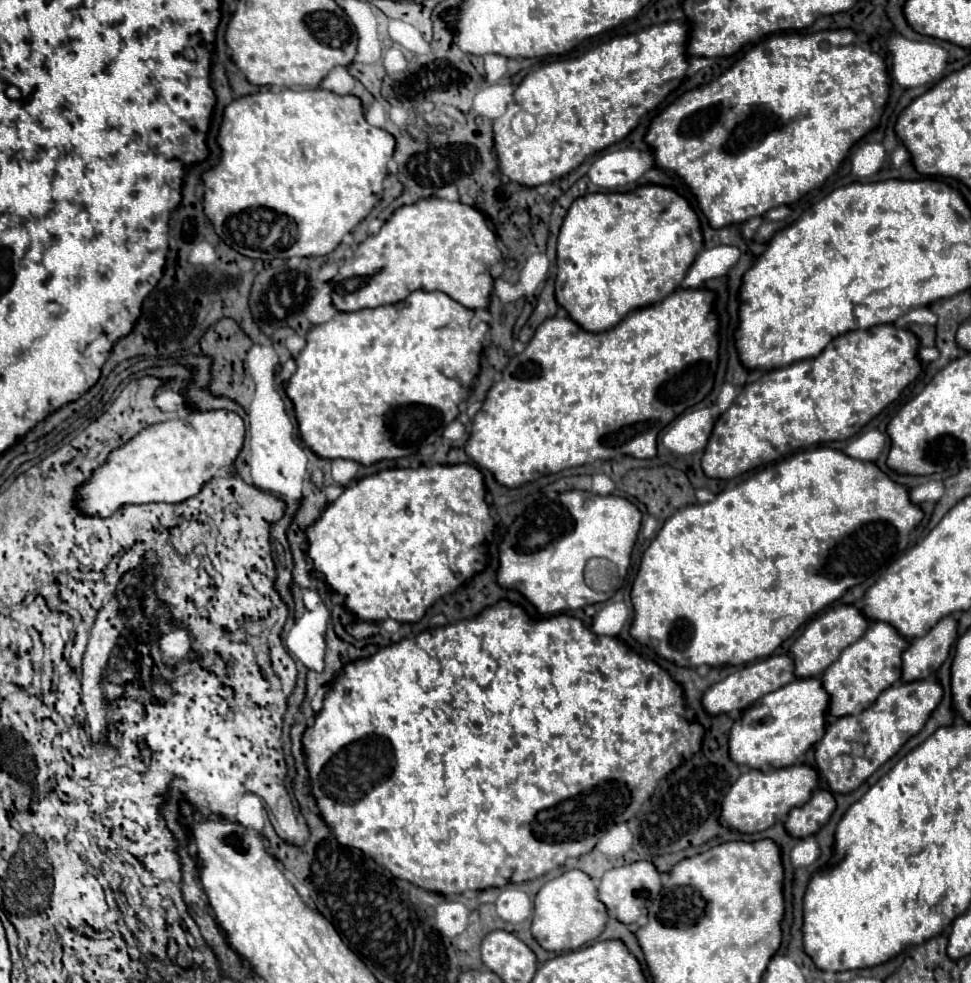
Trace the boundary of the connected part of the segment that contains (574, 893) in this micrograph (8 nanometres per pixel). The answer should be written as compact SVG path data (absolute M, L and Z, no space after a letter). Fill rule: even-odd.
M567 871L551 881L547 881L535 897L535 915L531 923L531 933L537 943L547 951L575 951L585 943L597 939L603 933L607 921L607 909L597 899L595 881L583 871Z

